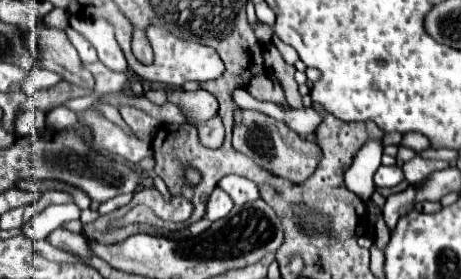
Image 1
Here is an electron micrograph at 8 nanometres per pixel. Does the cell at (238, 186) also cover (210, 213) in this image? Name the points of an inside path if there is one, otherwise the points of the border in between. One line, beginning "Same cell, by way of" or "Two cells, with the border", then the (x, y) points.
Two cells, with the border (218, 186), (221, 189), (223, 189), (223, 191), (226, 191), (227, 195), (231, 196), (234, 206)

